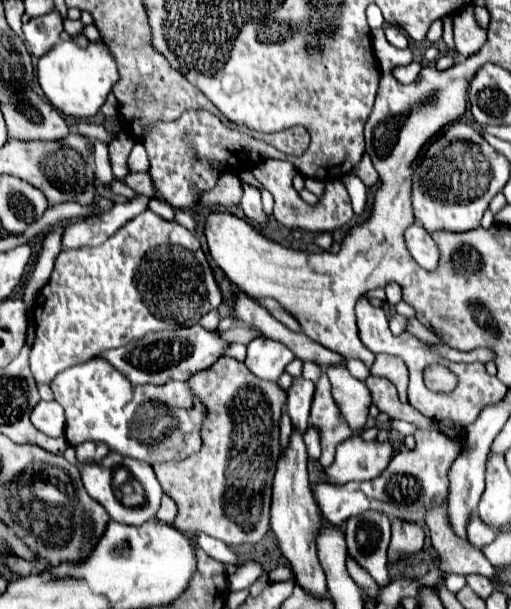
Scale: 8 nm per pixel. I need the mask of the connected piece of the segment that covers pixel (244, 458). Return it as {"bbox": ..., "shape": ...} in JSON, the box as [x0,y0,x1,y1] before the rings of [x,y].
{"bbox":[153,356,285,546],"shape":[[[229,356],[219,358],[211,368],[197,372],[189,382],[209,410],[205,430],[201,432],[203,448],[185,462],[153,466],[163,492],[177,504],[177,518],[173,526],[191,540],[203,532],[225,542],[227,546],[241,546],[245,542],[257,544],[269,532],[271,484],[279,458],[279,418],[285,408],[285,392],[275,382],[255,378],[243,362]]]}

